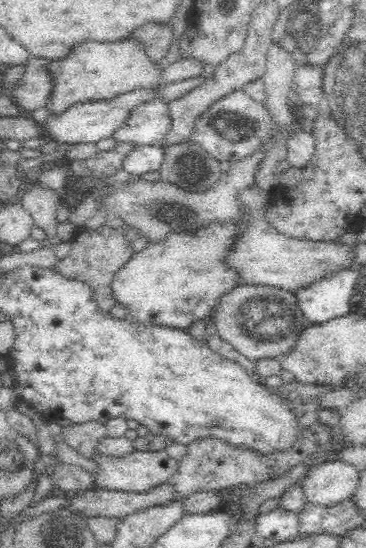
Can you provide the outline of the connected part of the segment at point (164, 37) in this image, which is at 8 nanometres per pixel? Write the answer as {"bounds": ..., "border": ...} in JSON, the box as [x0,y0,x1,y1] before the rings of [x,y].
{"bounds":[132,22,174,60],"border":[[[144,22],[138,30],[132,32],[132,36],[140,36],[146,42],[146,51],[154,60],[166,57],[172,42],[174,42],[174,28],[172,23],[162,24],[162,22]]]}

